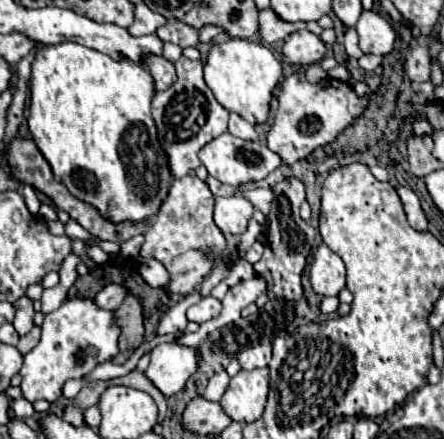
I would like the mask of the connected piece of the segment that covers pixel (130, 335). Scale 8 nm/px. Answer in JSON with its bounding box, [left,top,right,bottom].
[113,295,143,363]

